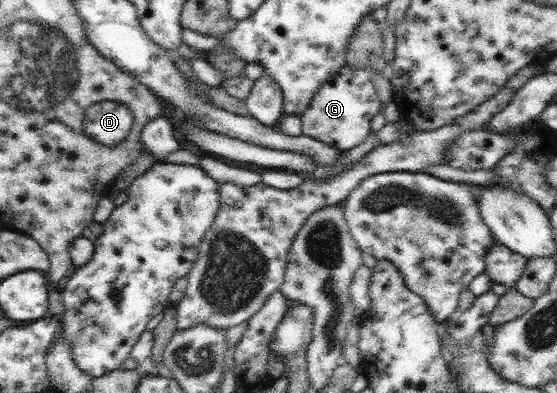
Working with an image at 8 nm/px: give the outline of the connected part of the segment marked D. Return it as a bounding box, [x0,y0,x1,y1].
[84,100,135,145]

